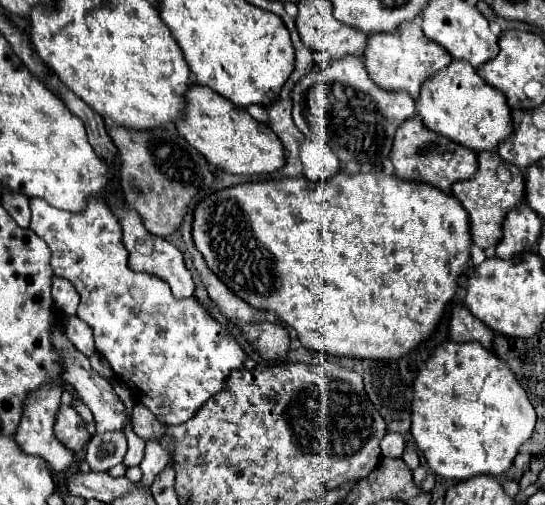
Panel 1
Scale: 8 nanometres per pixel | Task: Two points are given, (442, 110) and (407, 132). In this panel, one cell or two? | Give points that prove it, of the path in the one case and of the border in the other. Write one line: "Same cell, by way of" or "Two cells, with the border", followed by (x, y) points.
Two cells, with the border (417, 114), (422, 118), (422, 121), (425, 121), (428, 129), (448, 137), (455, 144), (463, 145), (463, 148), (473, 149), (478, 154)

